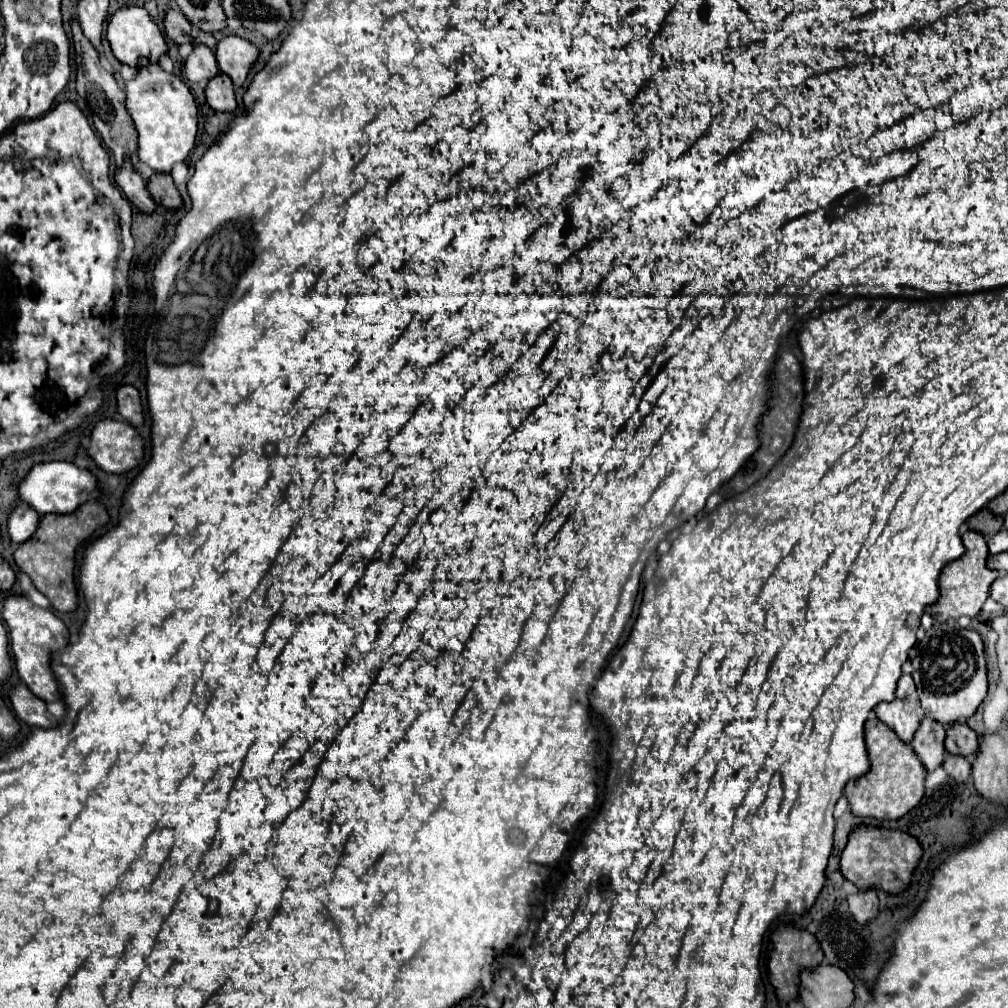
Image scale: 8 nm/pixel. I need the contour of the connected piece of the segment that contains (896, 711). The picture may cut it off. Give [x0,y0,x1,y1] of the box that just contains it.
[876,700,922,744]

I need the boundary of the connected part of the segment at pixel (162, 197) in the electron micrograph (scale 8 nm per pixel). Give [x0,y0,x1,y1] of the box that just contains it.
[126,60,198,208]

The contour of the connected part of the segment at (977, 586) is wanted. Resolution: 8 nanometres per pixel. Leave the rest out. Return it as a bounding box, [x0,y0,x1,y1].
[932,532,998,622]

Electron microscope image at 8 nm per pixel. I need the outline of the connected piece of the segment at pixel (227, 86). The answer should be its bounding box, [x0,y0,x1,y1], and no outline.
[206,74,236,112]

